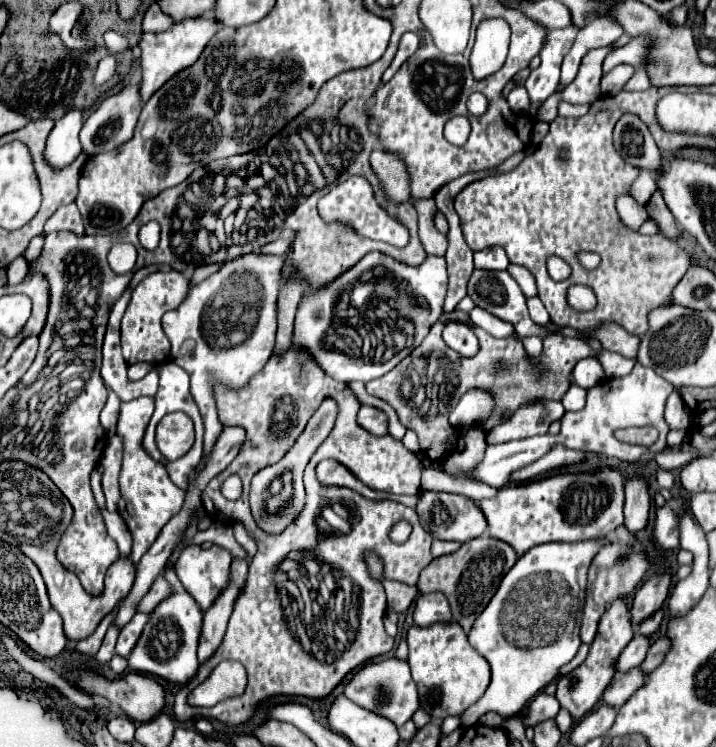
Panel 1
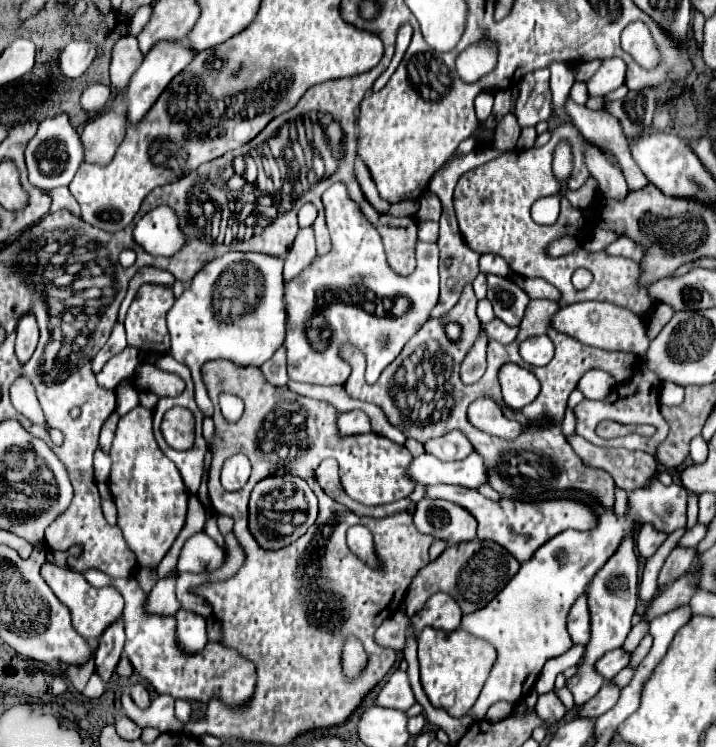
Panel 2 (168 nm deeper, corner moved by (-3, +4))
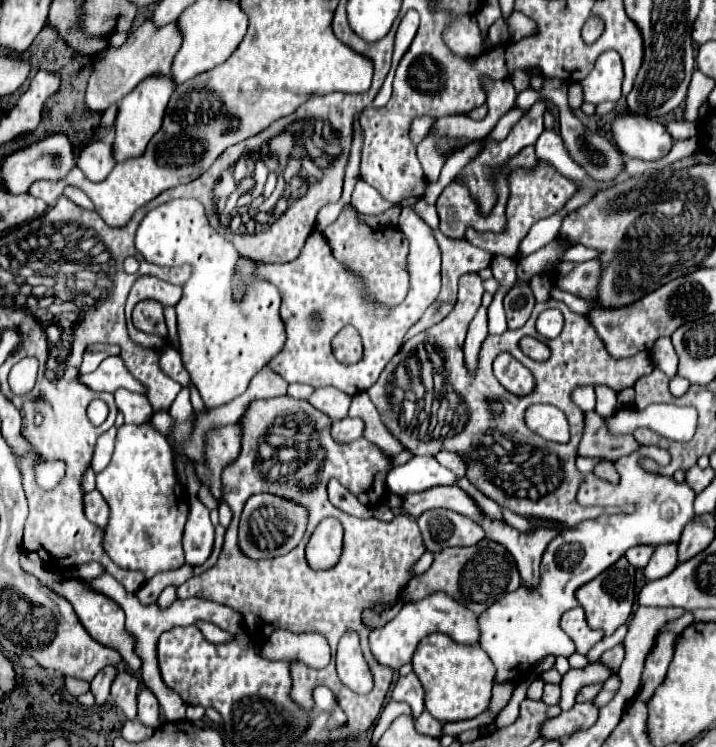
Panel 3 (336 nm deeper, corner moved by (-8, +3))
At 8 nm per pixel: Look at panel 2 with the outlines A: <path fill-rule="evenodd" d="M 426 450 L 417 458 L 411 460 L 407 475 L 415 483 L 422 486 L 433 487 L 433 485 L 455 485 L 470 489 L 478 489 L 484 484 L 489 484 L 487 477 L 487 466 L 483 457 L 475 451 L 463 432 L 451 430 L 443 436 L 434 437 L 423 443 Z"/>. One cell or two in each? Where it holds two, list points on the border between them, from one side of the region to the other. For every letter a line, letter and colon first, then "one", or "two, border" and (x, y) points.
A: two, border (474, 451), (461, 459), (450, 460), (444, 460), (433, 453), (426, 452)

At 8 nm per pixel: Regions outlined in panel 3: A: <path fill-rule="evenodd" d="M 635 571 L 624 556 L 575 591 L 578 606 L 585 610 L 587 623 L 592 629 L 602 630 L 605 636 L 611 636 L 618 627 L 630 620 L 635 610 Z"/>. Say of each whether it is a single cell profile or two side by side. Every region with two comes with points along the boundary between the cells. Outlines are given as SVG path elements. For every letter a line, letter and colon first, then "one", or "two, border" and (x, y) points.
A: one

